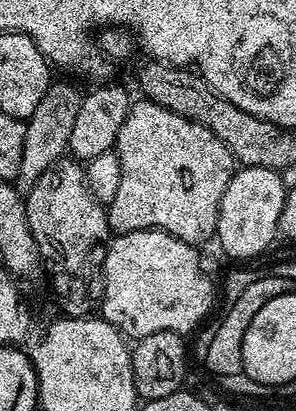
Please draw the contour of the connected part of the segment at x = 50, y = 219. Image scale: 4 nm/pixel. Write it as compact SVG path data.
M64 155L58 157L53 164L49 167L45 167L45 171L41 171L41 179L37 179L37 183L33 183L33 187L29 190L26 190L25 200L27 202L27 218L29 219L29 231L33 231L33 239L37 243L39 248L39 259L40 262L45 263L45 269L48 269L52 273L51 277L51 289L55 292L55 297L59 300L59 305L64 314L68 317L86 317L92 312L91 309L91 297L87 294L87 285L83 282L83 277L79 272L82 271L83 265L79 261L83 261L91 253L91 248L102 239L103 236L106 238L108 236L109 230L107 227L107 211L103 204L101 204L93 194L87 190L87 174L85 172L84 166L80 162L76 161L74 157L70 155Z

